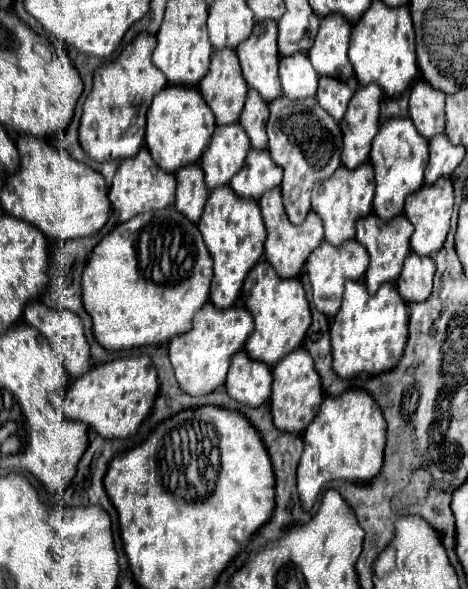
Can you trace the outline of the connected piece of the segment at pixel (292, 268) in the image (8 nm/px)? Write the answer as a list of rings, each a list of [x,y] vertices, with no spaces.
[[[275,188],[275,192],[267,192],[259,200],[259,206],[261,206],[265,228],[267,228],[265,258],[277,270],[277,274],[281,278],[295,278],[301,272],[307,256],[323,242],[323,222],[315,212],[309,212],[309,216],[305,218],[303,224],[299,224],[299,226],[291,224],[285,214],[285,208],[281,204],[281,192],[277,188]]]

